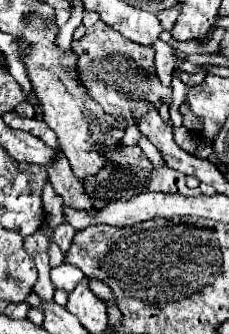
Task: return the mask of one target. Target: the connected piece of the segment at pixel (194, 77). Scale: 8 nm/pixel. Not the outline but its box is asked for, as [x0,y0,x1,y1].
[172,70,204,86]

